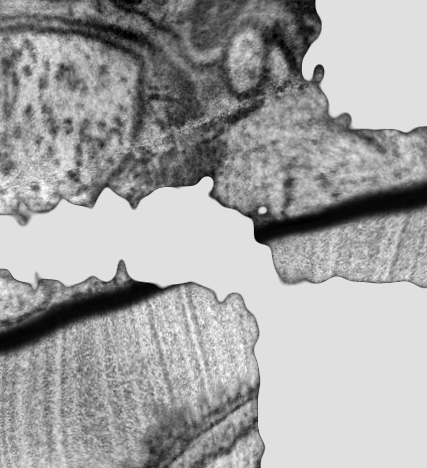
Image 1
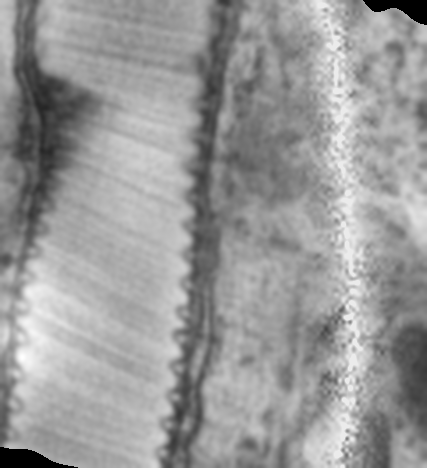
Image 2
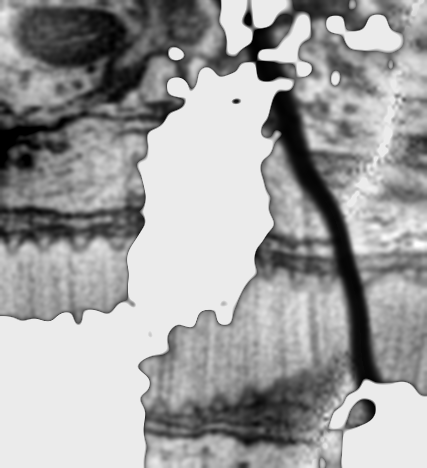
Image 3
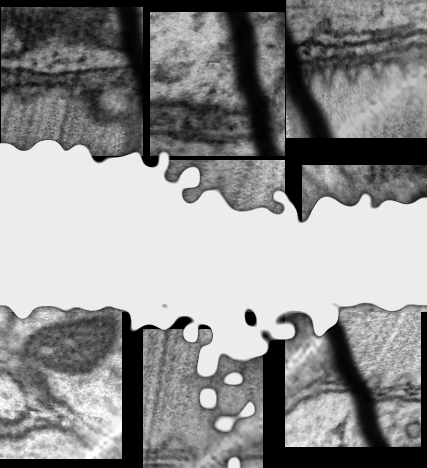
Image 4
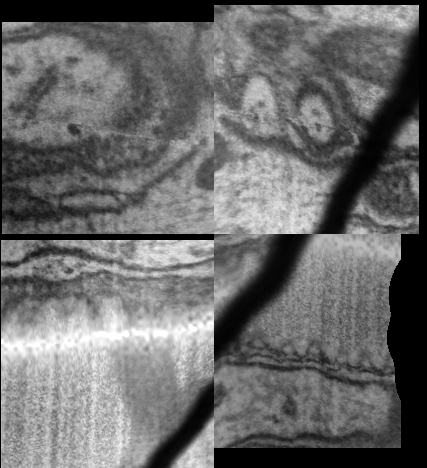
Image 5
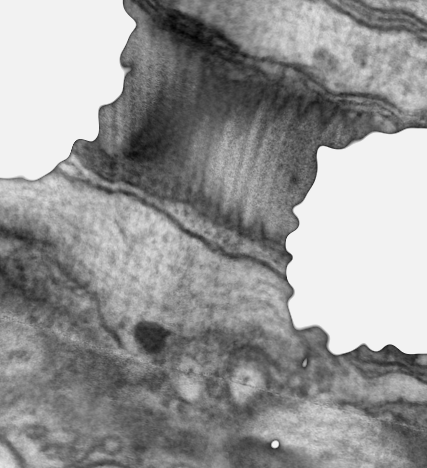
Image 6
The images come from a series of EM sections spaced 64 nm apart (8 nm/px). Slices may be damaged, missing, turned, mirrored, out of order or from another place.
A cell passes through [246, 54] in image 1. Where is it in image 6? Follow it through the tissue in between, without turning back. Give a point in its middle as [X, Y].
[245, 377]

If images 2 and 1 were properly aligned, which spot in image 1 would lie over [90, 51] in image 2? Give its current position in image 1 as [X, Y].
[97, 416]

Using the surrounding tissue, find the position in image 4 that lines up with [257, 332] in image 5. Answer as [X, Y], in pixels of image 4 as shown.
[405, 371]

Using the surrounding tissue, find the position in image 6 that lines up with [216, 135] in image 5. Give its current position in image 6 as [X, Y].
[157, 350]

